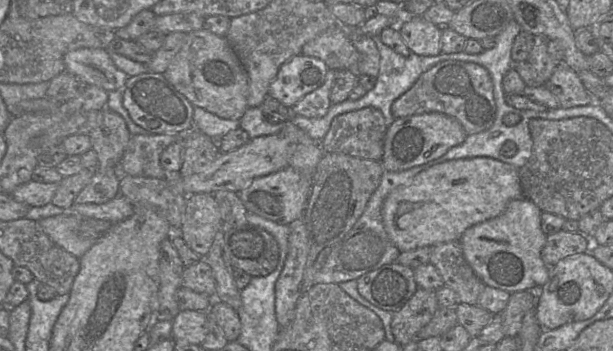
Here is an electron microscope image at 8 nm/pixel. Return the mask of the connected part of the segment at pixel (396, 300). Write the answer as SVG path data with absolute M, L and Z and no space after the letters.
M398 262L370 271L356 282L362 297L380 309L391 312L398 311L418 288L414 269Z

